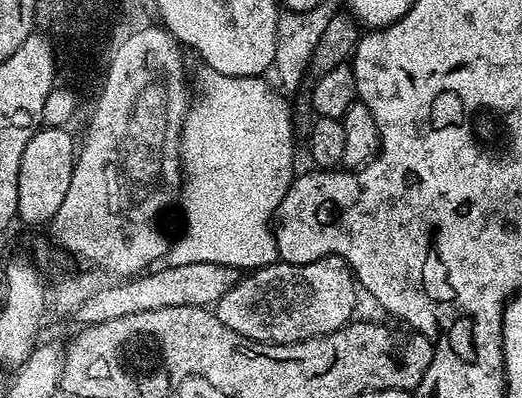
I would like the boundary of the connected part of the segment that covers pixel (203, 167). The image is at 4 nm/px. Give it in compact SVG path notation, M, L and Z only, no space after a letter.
M206 68L205 74L195 81L195 103L190 104L189 112L181 123L181 167L183 184L179 194L180 208L185 208L185 230L177 242L170 244L167 249L169 265L187 263L215 263L227 267L239 268L242 271L261 269L264 265L272 265L278 260L277 238L271 232L271 222L274 220L277 208L283 203L283 195L287 195L289 185L295 176L293 170L293 119L289 115L289 105L265 82L264 76L236 77L223 75L214 69Z

